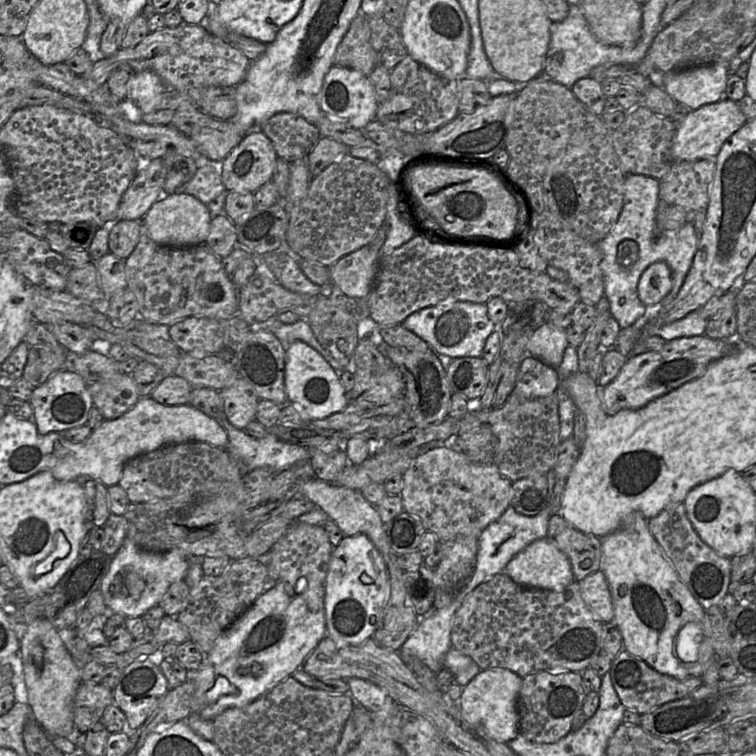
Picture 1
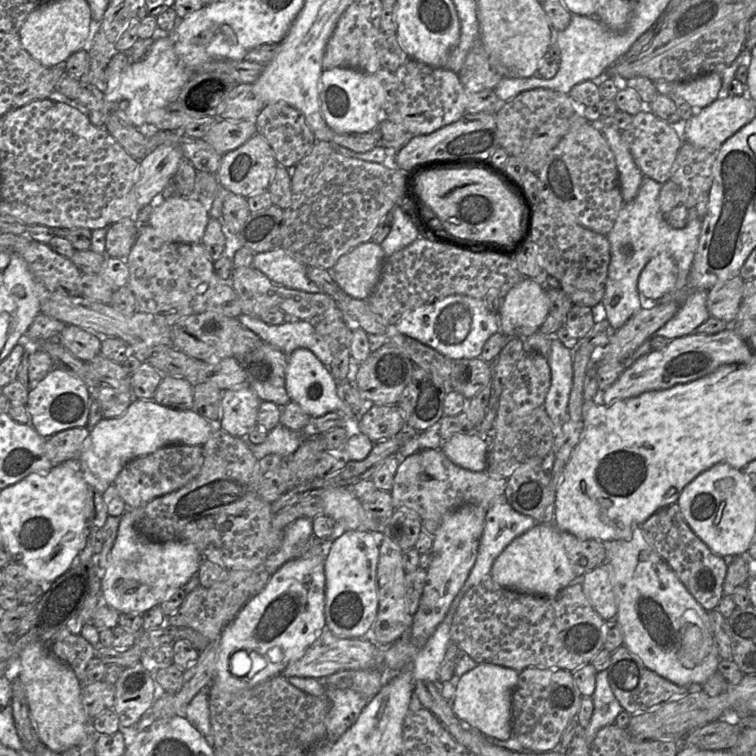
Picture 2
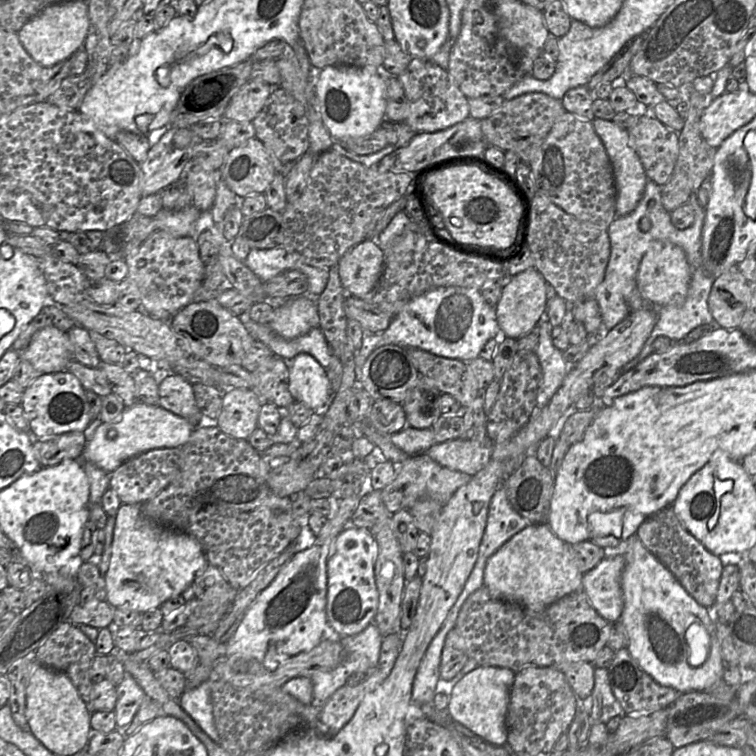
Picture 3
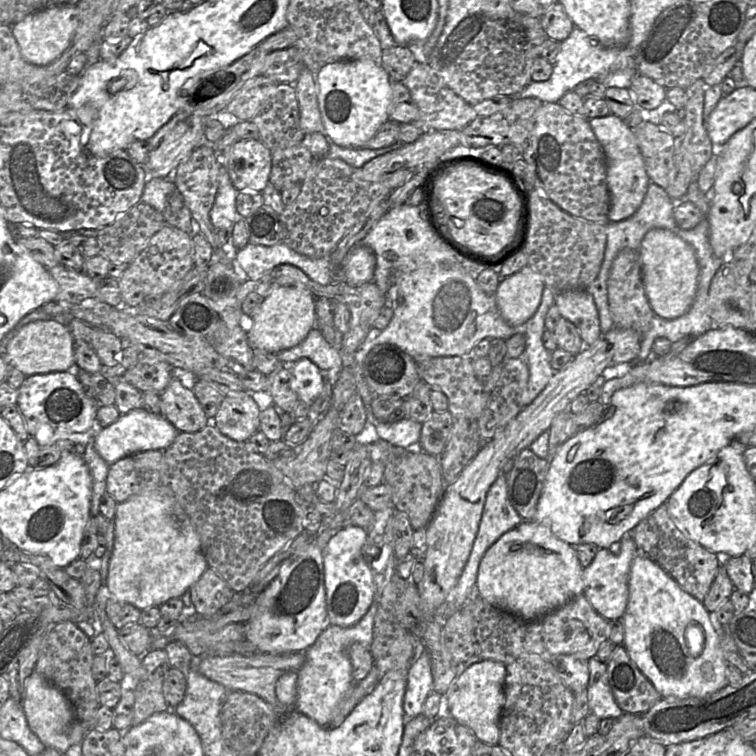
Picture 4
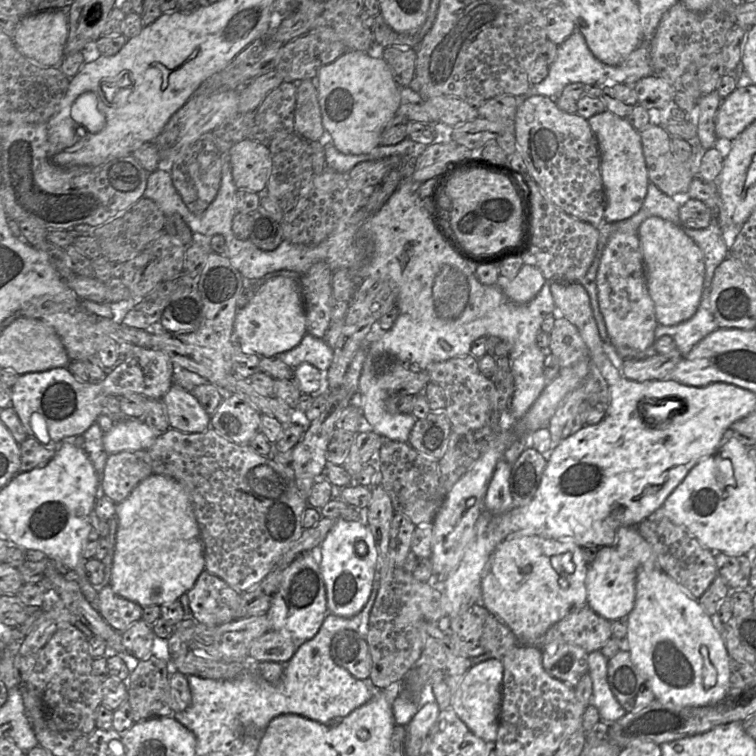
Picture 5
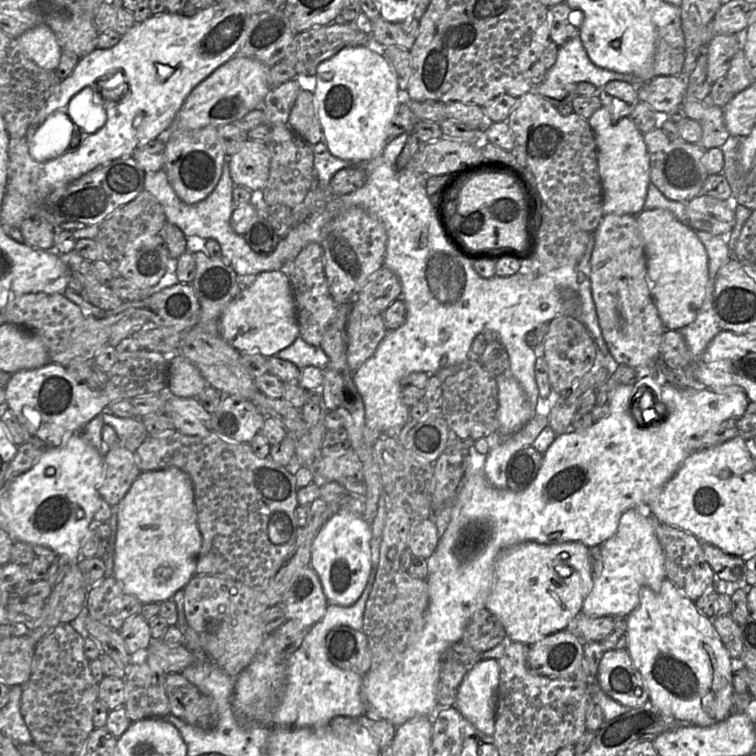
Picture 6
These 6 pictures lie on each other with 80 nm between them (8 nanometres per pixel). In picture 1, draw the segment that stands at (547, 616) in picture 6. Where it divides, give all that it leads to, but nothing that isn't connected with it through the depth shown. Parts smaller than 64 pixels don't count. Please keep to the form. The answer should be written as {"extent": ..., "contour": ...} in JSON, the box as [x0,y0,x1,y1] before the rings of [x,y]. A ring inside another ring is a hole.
{"extent":[503,537,575,590],"contour":[[[548,537],[519,552],[503,573],[517,584],[535,589],[562,590],[575,581],[569,558]]]}

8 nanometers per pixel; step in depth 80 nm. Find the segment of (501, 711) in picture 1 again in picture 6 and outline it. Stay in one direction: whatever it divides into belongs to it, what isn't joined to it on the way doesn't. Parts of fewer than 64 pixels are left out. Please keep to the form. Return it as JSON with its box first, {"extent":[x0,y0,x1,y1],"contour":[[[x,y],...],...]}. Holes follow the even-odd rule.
{"extent":[455,660,499,736],"contour":[[[480,660],[460,684],[455,706],[482,733],[493,736],[496,717],[496,694],[499,685],[499,663]]]}

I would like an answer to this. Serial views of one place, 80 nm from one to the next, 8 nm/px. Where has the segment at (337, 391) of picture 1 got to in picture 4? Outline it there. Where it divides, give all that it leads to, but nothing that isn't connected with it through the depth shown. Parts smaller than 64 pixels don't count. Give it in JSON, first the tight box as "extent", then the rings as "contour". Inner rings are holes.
{"extent":[288,358,325,403],"contour":[[[301,358],[288,367],[290,367],[294,390],[299,399],[312,403],[324,388],[325,374],[308,358]]]}

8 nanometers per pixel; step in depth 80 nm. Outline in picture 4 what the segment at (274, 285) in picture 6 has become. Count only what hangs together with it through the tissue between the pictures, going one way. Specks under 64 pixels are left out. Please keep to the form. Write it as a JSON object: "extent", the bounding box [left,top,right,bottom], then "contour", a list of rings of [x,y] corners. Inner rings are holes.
{"extent":[246,286,315,354],"contour":[[[281,286],[273,290],[261,303],[258,312],[246,325],[247,339],[252,348],[276,354],[300,344],[315,327],[315,300],[305,288]]]}

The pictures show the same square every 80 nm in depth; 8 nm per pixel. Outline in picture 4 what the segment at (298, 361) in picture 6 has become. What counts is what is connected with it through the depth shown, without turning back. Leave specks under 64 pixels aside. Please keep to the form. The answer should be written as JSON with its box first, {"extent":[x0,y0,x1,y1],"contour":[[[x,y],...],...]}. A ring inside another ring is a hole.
{"extent":[276,328,342,386],"contour":[[[312,328],[305,339],[295,347],[282,350],[276,353],[277,358],[284,365],[292,365],[301,358],[308,358],[325,374],[325,381],[334,386],[342,369],[340,354],[325,340],[317,328]]]}

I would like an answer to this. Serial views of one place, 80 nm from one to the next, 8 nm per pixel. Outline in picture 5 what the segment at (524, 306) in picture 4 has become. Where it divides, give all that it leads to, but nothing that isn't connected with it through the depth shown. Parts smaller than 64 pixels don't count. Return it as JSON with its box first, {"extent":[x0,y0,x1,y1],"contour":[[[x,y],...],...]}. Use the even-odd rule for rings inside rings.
{"extent":[498,263,545,304],"contour":[[[525,263],[515,278],[510,280],[499,276],[498,284],[510,301],[524,304],[536,297],[545,284],[545,278],[535,265]]]}

